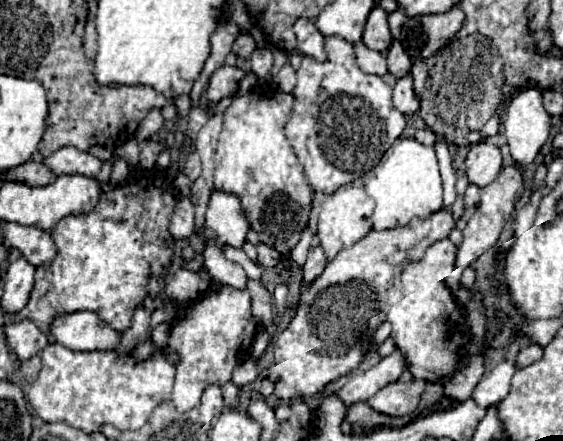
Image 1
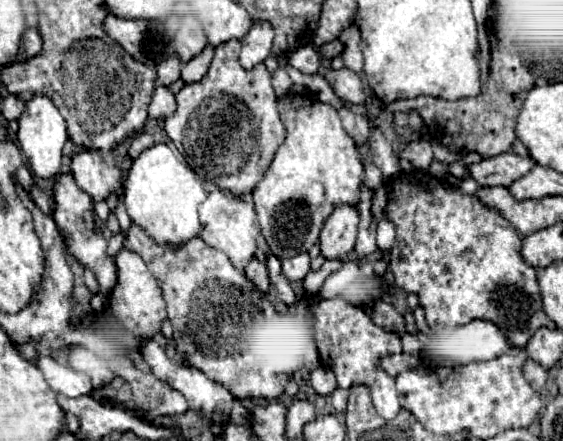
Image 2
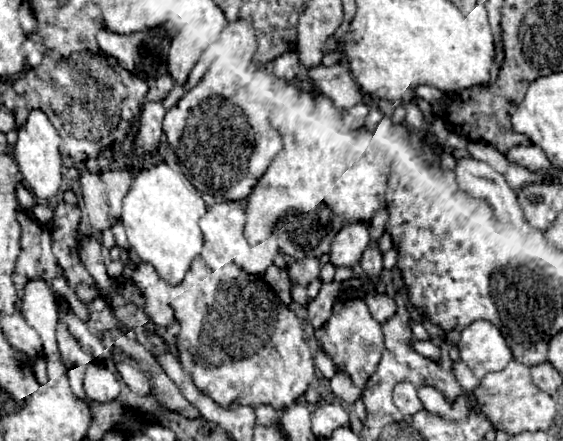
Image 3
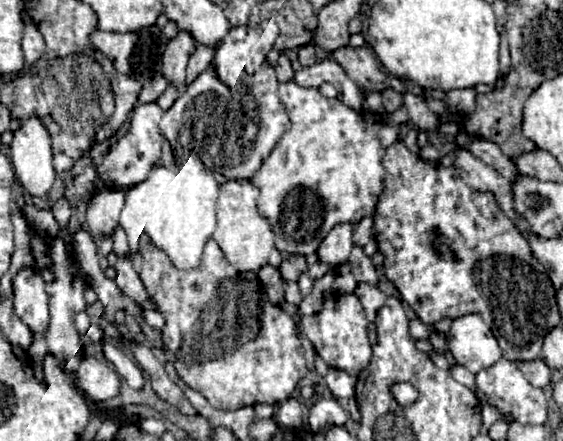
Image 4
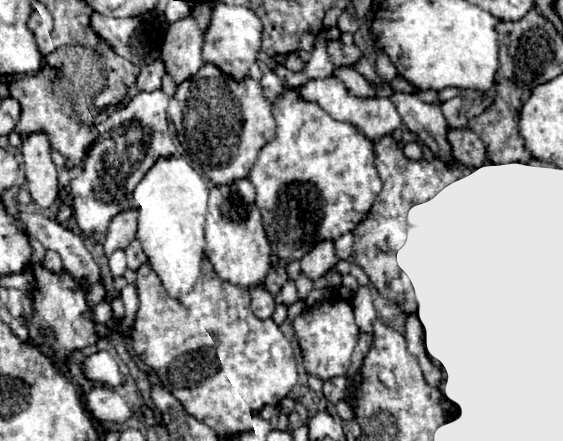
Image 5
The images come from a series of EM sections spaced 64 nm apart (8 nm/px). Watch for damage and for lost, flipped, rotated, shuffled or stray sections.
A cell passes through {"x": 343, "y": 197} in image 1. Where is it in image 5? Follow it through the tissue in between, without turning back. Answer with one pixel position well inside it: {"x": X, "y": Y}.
{"x": 236, "y": 246}

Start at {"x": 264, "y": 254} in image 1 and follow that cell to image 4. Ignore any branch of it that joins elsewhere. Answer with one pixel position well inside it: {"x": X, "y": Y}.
{"x": 291, "y": 269}

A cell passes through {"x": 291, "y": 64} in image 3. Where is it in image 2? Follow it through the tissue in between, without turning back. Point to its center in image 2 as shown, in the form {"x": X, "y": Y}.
{"x": 306, "y": 59}

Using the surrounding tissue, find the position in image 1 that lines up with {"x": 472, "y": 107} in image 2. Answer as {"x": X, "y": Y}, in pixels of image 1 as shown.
{"x": 97, "y": 102}

